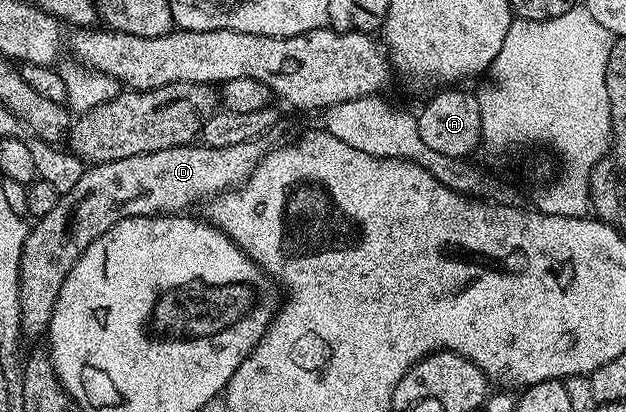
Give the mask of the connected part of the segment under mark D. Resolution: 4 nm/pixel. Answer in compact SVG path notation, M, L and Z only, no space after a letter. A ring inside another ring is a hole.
M275 125L266 132L265 135L256 137L252 141L244 141L240 145L228 145L227 147L208 147L205 145L187 145L184 147L173 147L172 149L160 149L156 153L148 153L147 155L137 155L136 157L120 157L120 161L108 161L107 163L95 163L87 166L82 172L80 181L76 181L73 189L68 189L68 193L58 196L56 205L51 209L45 217L40 217L27 230L26 240L24 241L24 249L20 253L20 317L22 318L22 334L30 337L30 335L38 335L47 330L50 326L50 318L52 317L52 309L56 305L56 297L60 293L60 289L64 285L64 281L68 277L68 273L72 273L72 269L76 265L76 261L80 261L80 257L88 249L88 245L92 245L92 241L96 241L104 233L108 233L108 229L112 229L120 221L125 219L135 219L141 215L177 215L179 213L189 212L189 207L194 207L198 202L209 201L216 195L222 194L224 191L232 191L236 187L241 187L243 183L248 181L248 177L256 169L256 165L263 157L270 154L275 147L283 142L281 126Z

